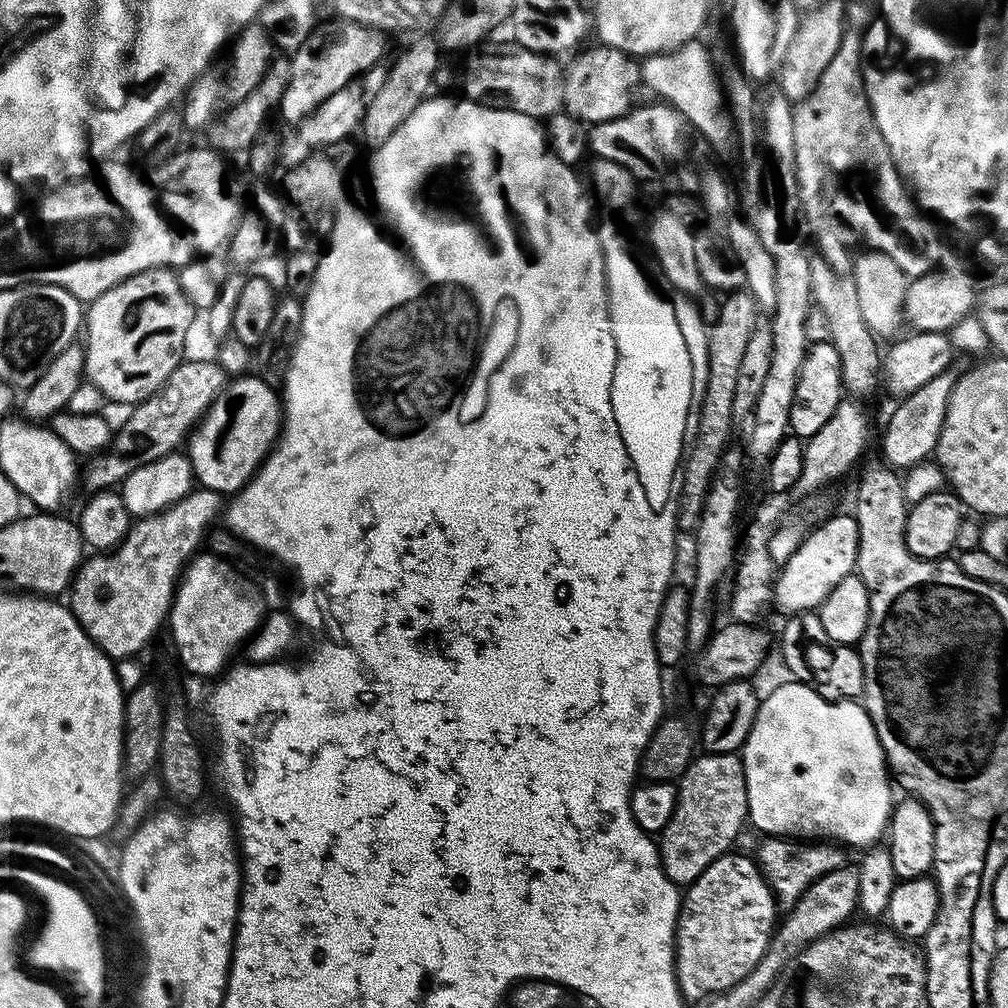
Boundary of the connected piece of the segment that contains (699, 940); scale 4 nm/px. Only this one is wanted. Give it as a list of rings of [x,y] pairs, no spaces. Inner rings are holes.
[[[725,854],[719,856],[702,874],[687,885],[686,895],[680,905],[680,916],[676,920],[676,985],[680,988],[680,994],[685,1001],[707,1001],[720,993],[720,970],[724,970],[724,948],[728,948],[728,960],[730,960],[730,946],[734,944],[742,952],[734,952],[732,960],[744,958],[748,960],[748,969],[754,970],[756,964],[763,958],[767,950],[768,941],[773,935],[778,924],[776,916],[776,903],[778,897],[769,881],[762,875],[759,863],[755,864],[748,856],[732,856]]]

